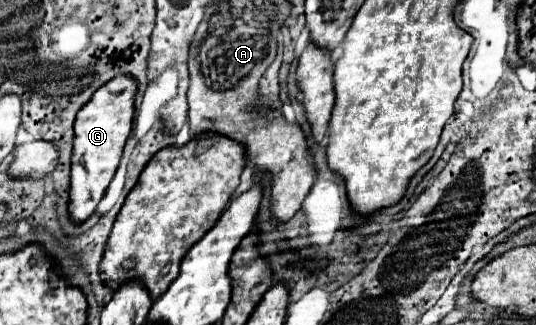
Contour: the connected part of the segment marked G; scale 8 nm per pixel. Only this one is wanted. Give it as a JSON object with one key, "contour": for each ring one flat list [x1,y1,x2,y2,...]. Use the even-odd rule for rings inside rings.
{"contour":[[118,75,102,85,90,103,86,103,74,121,74,153,72,153,72,177,70,177,70,217,72,221,88,219,98,201,102,199,106,187,110,185,122,151,124,143,132,131,134,119,134,101,138,93,138,81,132,75]]}

